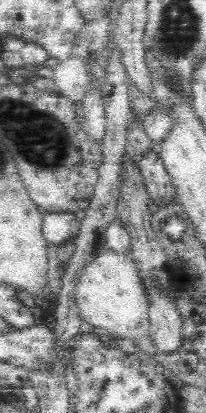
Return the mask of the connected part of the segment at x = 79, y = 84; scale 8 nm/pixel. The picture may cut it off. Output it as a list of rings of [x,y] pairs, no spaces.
[[[80,57],[50,60],[40,75],[45,83],[81,108],[91,82]]]

